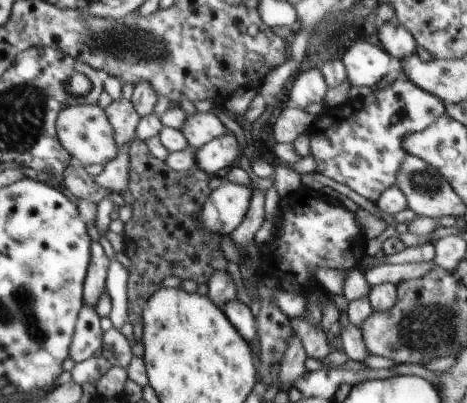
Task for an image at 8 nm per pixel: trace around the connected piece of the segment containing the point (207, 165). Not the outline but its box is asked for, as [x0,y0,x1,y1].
[195,132,241,176]

